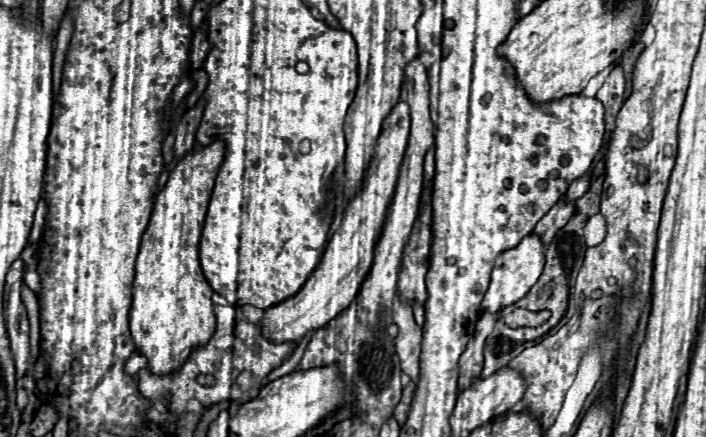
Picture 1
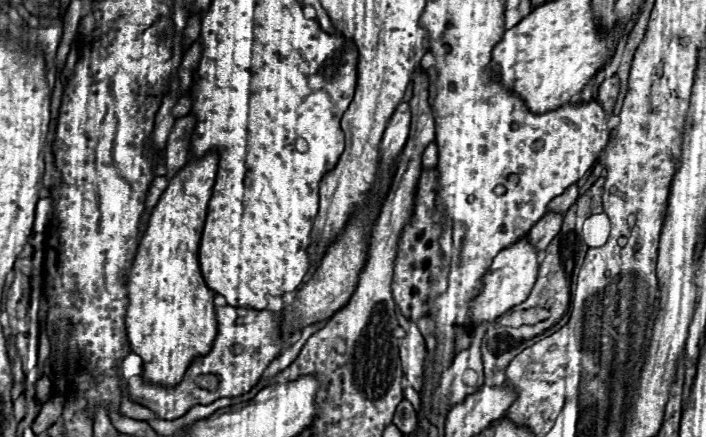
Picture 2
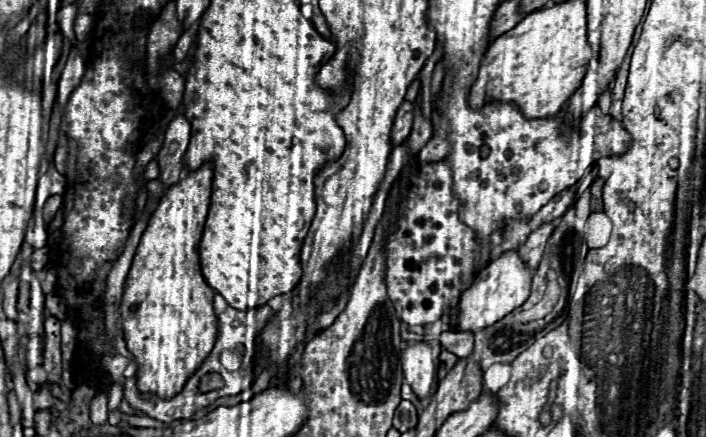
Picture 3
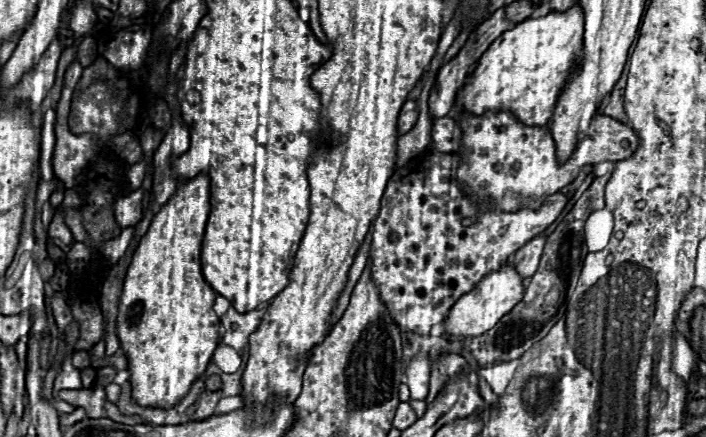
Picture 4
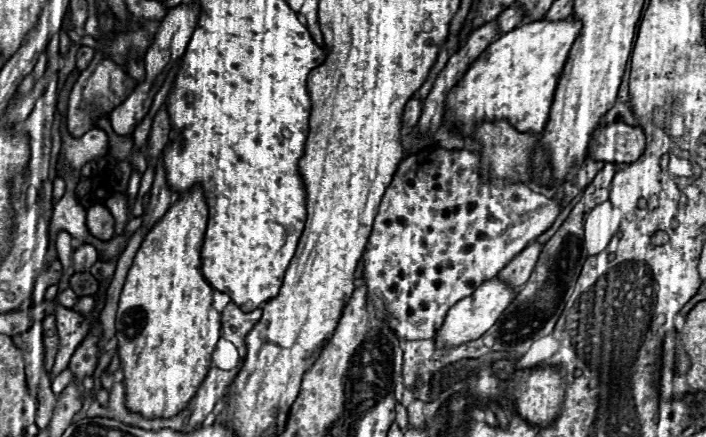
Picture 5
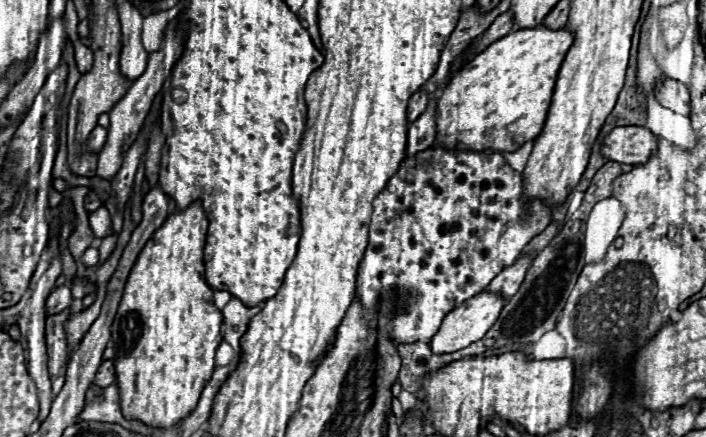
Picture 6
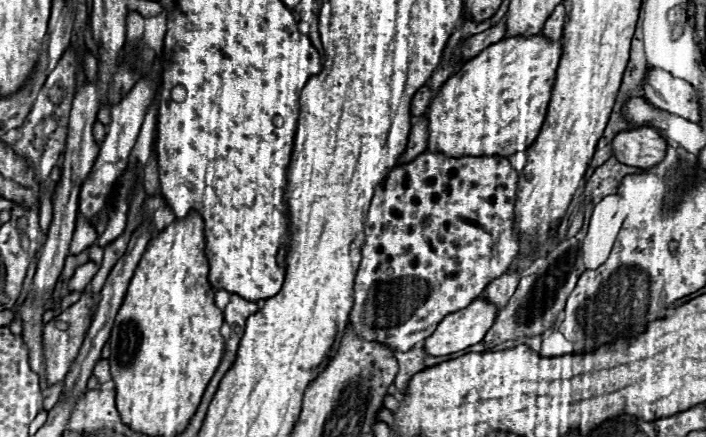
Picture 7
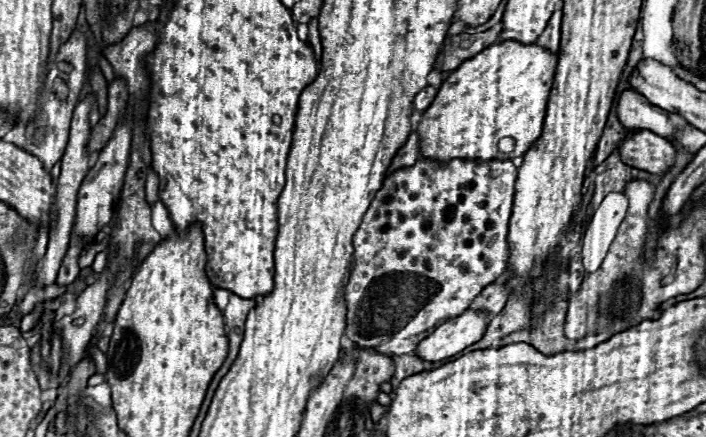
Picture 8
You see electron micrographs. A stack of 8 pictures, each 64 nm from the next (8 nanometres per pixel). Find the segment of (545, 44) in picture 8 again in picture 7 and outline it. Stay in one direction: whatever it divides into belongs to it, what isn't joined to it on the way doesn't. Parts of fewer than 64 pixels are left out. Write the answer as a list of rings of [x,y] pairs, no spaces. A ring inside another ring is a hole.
[[[558,4],[556,10],[550,14],[550,18],[546,20],[544,24],[544,30],[542,30],[542,36],[544,38],[550,38],[550,40],[560,40],[562,38],[562,26],[564,26],[564,18],[566,18],[566,10],[564,10],[564,4]]]

